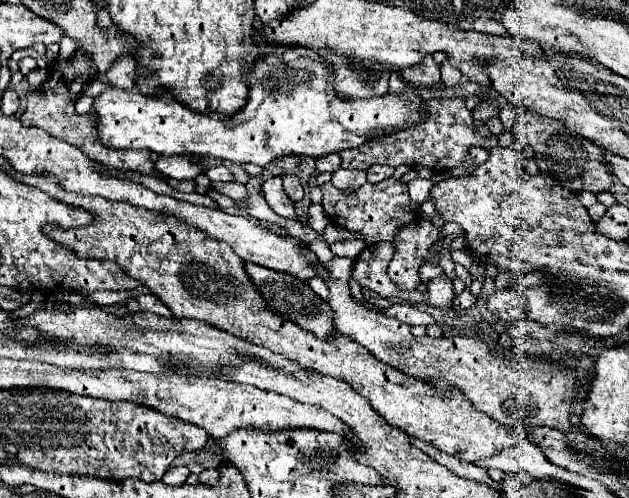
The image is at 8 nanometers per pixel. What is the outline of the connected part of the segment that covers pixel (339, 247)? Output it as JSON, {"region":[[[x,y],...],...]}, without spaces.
{"region":[[[351,239],[351,241],[339,241],[331,245],[331,251],[337,257],[349,257],[349,259],[357,259],[359,253],[365,249],[365,241],[359,239]]]}

